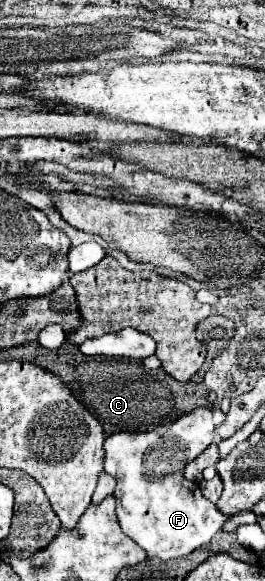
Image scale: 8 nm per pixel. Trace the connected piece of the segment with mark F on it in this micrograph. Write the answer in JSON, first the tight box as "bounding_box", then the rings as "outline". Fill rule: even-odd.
{"bounding_box":[104,406,228,560],"outline":[[[198,406],[196,410],[184,414],[182,418],[160,424],[148,432],[118,432],[106,438],[104,468],[118,482],[114,494],[118,500],[116,514],[118,514],[120,526],[126,536],[130,536],[140,548],[146,550],[148,558],[158,556],[160,560],[174,560],[174,558],[188,556],[196,548],[206,546],[212,540],[212,536],[218,530],[222,530],[228,516],[218,514],[218,508],[210,500],[200,496],[200,488],[182,476],[182,470],[188,464],[188,460],[194,460],[211,444],[219,445],[221,442],[222,439],[217,434],[216,426],[212,421],[212,406]]]}

